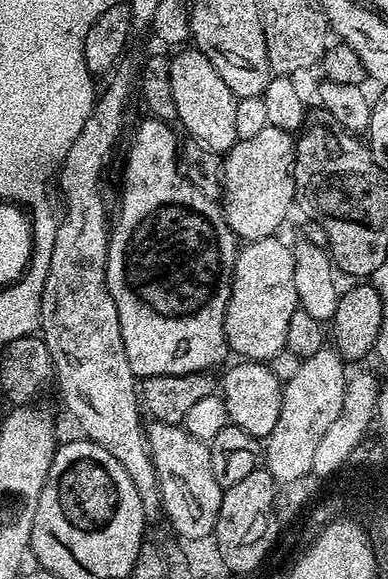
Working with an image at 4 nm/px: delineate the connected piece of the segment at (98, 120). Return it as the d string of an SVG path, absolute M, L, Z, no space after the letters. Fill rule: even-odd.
M129 57L120 58L118 64L113 68L108 76L109 83L103 92L96 98L93 111L89 115L89 119L85 121L85 125L81 129L81 134L77 135L76 142L73 143L69 149L69 155L60 166L60 171L57 175L57 185L59 185L63 192L65 192L65 213L61 215L60 221L56 224L53 255L49 263L49 271L45 279L45 287L41 295L41 307L39 308L39 324L41 326L41 340L47 344L47 350L51 356L51 363L53 366L53 377L57 382L59 380L59 393L63 396L63 401L67 404L67 409L73 416L79 420L79 425L83 428L82 436L86 440L97 443L101 447L105 447L105 451L109 451L109 455L113 455L113 459L117 459L117 463L121 463L121 467L125 467L125 471L129 471L129 479L133 479L133 487L137 487L137 495L141 495L141 507L145 511L145 519L148 526L155 527L158 521L164 520L163 516L163 501L160 499L159 484L157 483L157 471L153 467L153 459L151 453L147 449L147 431L145 428L145 421L139 418L139 411L141 415L141 393L137 388L137 378L135 372L129 367L129 355L125 355L125 343L121 339L121 323L117 319L117 307L113 303L113 295L109 295L109 287L107 286L107 251L109 232L109 213L105 211L105 201L101 191L101 173L105 169L107 161L110 159L115 145L119 139L119 135L123 129L125 121L125 111L129 103L129 97L133 89L133 85L137 83L139 77L139 63L138 60L129 59Z

